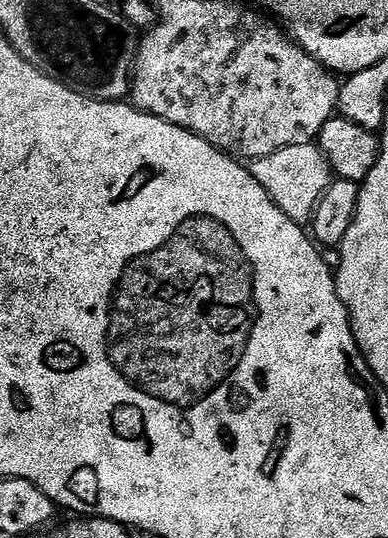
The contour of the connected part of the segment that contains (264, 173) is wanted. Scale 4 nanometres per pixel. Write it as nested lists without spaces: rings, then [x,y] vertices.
[[[315,143],[281,147],[281,151],[273,151],[273,155],[265,155],[261,159],[250,162],[249,168],[257,183],[265,187],[272,203],[281,207],[281,211],[285,211],[289,219],[302,226],[310,222],[317,203],[323,198],[333,180],[331,164]]]

